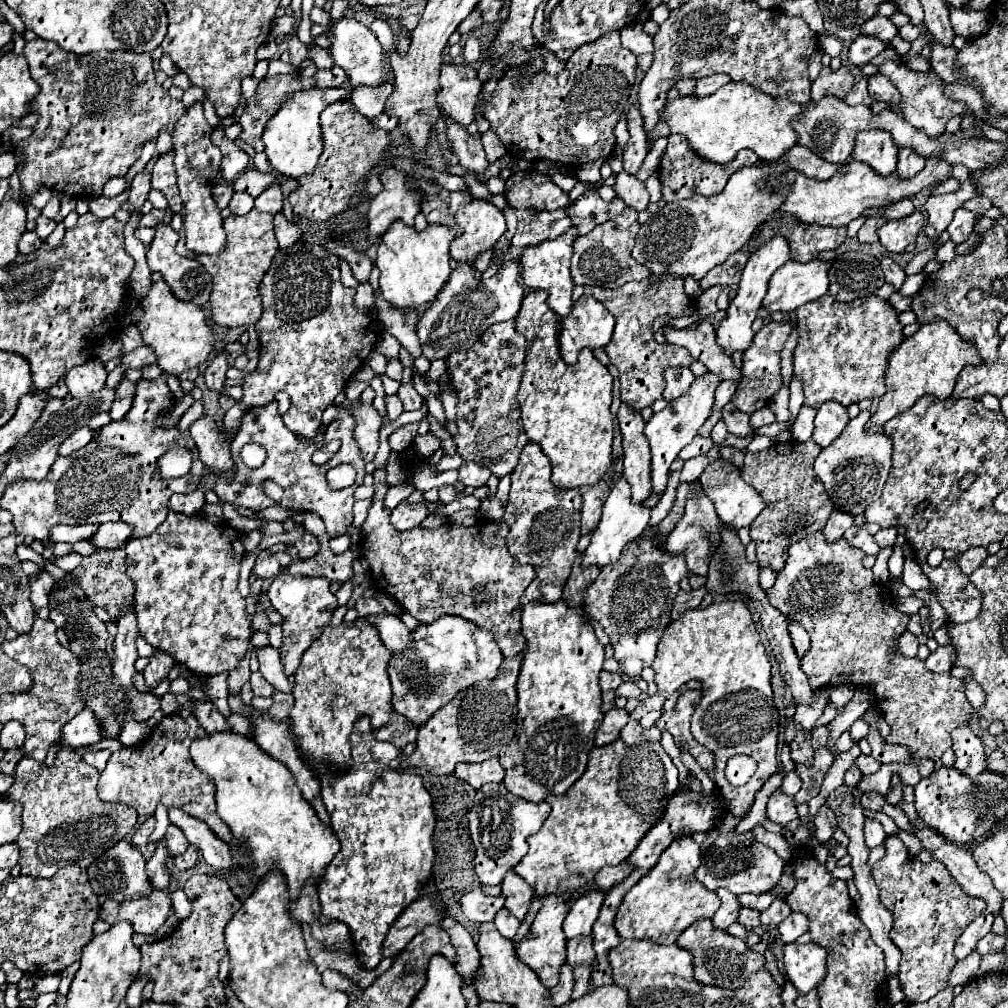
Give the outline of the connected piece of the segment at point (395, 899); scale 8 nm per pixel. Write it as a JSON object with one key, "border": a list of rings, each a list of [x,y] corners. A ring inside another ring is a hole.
{"border":[[[353,732],[350,735],[351,752],[353,752],[353,764],[349,770],[345,772],[329,772],[325,770],[321,776],[319,776],[319,782],[321,782],[321,798],[325,802],[325,808],[331,816],[331,828],[335,830],[339,842],[341,842],[341,850],[339,854],[333,858],[333,862],[327,866],[327,874],[323,878],[323,882],[319,884],[319,900],[321,900],[321,922],[343,922],[349,932],[351,932],[351,942],[353,942],[353,948],[355,948],[355,956],[359,960],[359,966],[363,970],[373,970],[377,968],[377,964],[383,960],[383,952],[381,952],[381,946],[383,946],[383,940],[385,940],[385,934],[389,932],[389,926],[399,918],[401,910],[405,910],[405,906],[409,906],[409,902],[417,900],[419,894],[421,894],[421,888],[431,880],[433,876],[433,862],[435,862],[435,846],[433,846],[433,832],[435,832],[435,814],[433,814],[433,800],[431,800],[431,794],[425,790],[423,786],[423,778],[415,773],[407,773],[403,771],[397,771],[389,769],[389,762],[393,758],[397,758],[397,748],[391,744],[391,742],[379,742],[375,740],[373,732]]]}

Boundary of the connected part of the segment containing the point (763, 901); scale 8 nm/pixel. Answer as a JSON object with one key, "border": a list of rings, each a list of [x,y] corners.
{"border":[[[765,892],[765,894],[741,894],[739,896],[741,906],[745,906],[745,908],[757,908],[759,912],[767,910],[773,900],[775,900],[775,896],[769,894],[769,892]]]}

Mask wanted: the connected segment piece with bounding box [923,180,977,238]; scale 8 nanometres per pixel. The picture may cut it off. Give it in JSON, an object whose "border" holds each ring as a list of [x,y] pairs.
{"border":[[[965,180],[957,192],[951,194],[941,194],[941,196],[929,196],[925,202],[925,212],[927,212],[927,224],[925,224],[925,234],[927,238],[939,238],[947,226],[953,220],[953,214],[965,200],[975,198],[975,184],[971,180]]]}

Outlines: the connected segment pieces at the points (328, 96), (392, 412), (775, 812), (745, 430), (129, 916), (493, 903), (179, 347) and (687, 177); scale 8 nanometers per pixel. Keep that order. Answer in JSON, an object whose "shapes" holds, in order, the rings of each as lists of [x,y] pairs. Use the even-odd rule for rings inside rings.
{"shapes":[[[[313,88],[313,90],[301,90],[299,94],[293,94],[281,110],[267,122],[263,130],[263,142],[265,142],[265,154],[275,170],[279,170],[285,176],[299,178],[305,174],[311,174],[315,170],[317,158],[323,150],[323,138],[321,138],[321,126],[319,126],[319,114],[325,110],[325,106],[345,100],[349,96],[349,90],[345,88]]],[[[385,396],[385,404],[387,404],[387,418],[389,420],[397,420],[403,412],[401,400],[397,396]]],[[[775,790],[767,802],[767,814],[769,814],[769,820],[773,820],[781,826],[789,826],[797,818],[795,800],[791,796],[787,796],[785,792]]],[[[731,402],[723,408],[723,422],[727,426],[727,430],[735,436],[753,436],[755,428],[749,426],[749,416],[739,412],[735,406],[731,406]]],[[[155,890],[147,898],[125,900],[125,902],[107,900],[101,906],[99,918],[109,924],[127,920],[137,934],[149,936],[155,934],[165,924],[169,910],[171,910],[169,894],[163,890]]],[[[475,888],[461,896],[459,908],[473,922],[489,922],[503,908],[505,896],[489,896],[481,888]]],[[[157,280],[151,284],[147,296],[141,300],[141,308],[143,316],[135,322],[135,326],[141,330],[143,344],[149,346],[157,356],[157,364],[163,372],[177,376],[207,362],[215,340],[219,340],[219,334],[213,334],[211,326],[205,324],[205,316],[199,306],[177,300],[169,286],[163,280]]],[[[673,134],[669,136],[669,146],[667,152],[661,158],[659,164],[659,178],[663,182],[663,198],[667,202],[675,202],[675,200],[685,200],[693,194],[713,194],[713,192],[721,192],[729,180],[729,176],[735,170],[741,170],[745,166],[753,166],[759,158],[751,152],[751,150],[741,150],[741,154],[735,156],[735,160],[727,162],[727,164],[715,164],[715,162],[703,162],[703,158],[697,158],[697,154],[693,154],[693,150],[689,150],[689,144],[685,142],[685,138]]]]}

